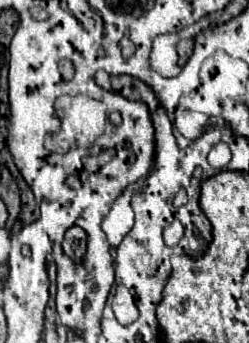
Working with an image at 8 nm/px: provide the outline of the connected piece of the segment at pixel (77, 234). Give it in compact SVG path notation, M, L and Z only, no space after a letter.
M80 227L68 229L62 241L62 251L66 257L74 259L74 263L82 263L86 255L86 233Z

